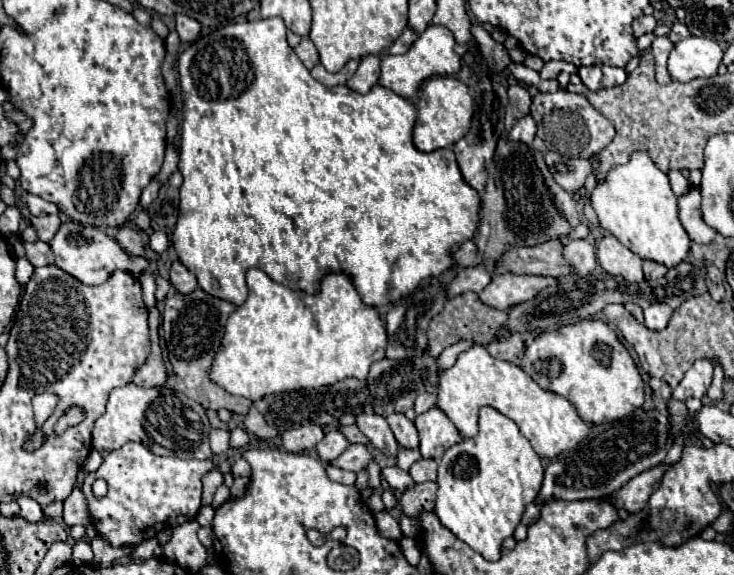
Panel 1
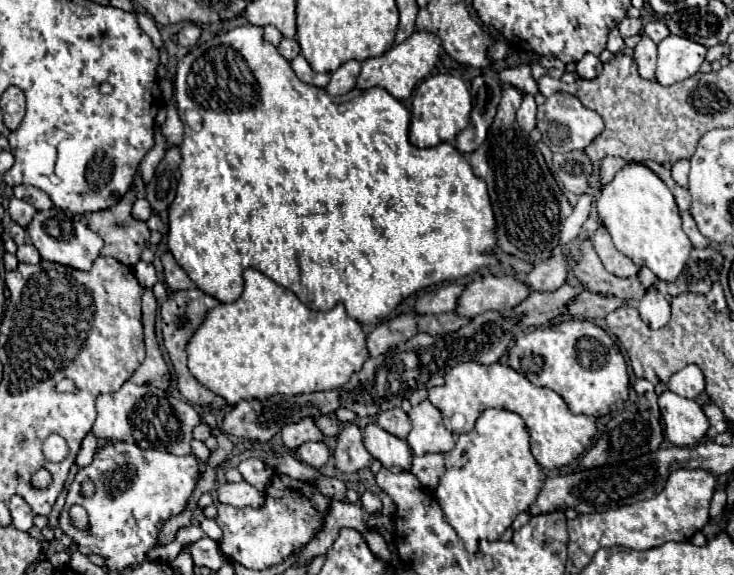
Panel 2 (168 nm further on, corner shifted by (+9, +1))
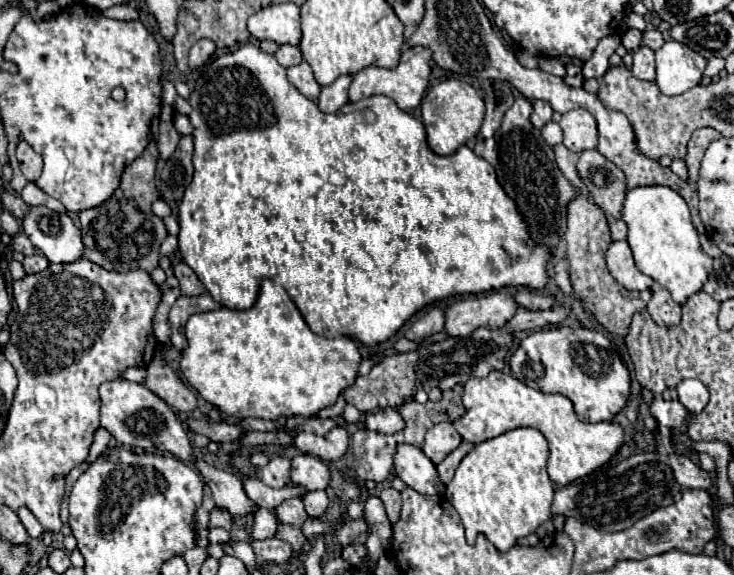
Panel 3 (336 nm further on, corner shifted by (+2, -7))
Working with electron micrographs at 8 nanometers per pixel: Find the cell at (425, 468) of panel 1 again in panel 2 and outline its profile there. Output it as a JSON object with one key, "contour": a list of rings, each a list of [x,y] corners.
{"contour":[[[429,454],[429,456],[413,456],[409,472],[417,476],[417,480],[425,488],[437,488],[439,476],[443,472],[443,454]]]}

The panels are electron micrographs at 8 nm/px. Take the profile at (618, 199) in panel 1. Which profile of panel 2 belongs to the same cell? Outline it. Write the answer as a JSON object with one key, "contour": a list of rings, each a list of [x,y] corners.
{"contour":[[[627,162],[615,178],[599,190],[595,200],[601,224],[609,230],[619,252],[637,266],[647,266],[665,282],[673,282],[687,264],[691,242],[681,230],[681,216],[667,184],[645,164]]]}

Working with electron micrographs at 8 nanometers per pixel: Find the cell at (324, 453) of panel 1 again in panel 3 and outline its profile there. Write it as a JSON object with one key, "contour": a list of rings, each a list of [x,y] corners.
{"contour":[[[298,454],[292,458],[290,484],[302,486],[306,490],[324,490],[330,482],[330,472],[326,464],[310,454]]]}

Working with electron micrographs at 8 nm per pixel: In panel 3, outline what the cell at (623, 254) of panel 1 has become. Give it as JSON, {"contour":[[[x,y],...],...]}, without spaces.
{"contour":[[[614,242],[606,252],[608,270],[614,280],[626,290],[650,290],[654,288],[654,280],[642,274],[632,258],[632,250],[626,242]]]}

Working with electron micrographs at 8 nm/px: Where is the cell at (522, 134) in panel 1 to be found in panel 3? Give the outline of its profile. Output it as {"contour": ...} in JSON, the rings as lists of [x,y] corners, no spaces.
{"contour":[[[536,100],[534,102],[534,112],[532,112],[532,124],[536,126],[536,128],[542,128],[546,122],[550,122],[552,120],[552,106],[548,104],[548,102],[544,102],[544,100]]]}

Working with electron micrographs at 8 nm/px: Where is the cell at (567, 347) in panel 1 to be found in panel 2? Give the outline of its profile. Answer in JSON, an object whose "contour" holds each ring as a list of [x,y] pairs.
{"contour":[[[567,320],[517,338],[509,350],[509,366],[531,384],[557,392],[573,414],[599,418],[619,410],[629,398],[627,362],[619,346],[601,326],[589,320]]]}

